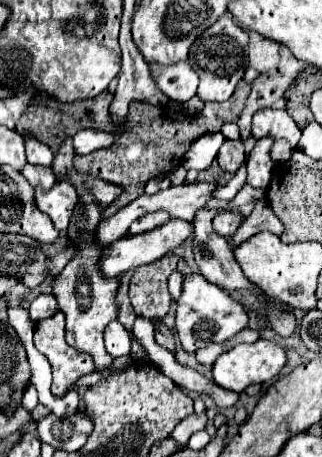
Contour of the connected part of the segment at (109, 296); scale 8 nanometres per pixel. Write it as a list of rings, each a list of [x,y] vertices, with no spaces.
[[[65,140],[65,144],[61,144],[55,154],[53,174],[55,174],[57,182],[71,182],[79,194],[79,206],[75,206],[75,214],[71,216],[71,222],[67,228],[67,242],[69,242],[69,246],[79,248],[79,254],[75,254],[71,264],[67,264],[65,270],[59,276],[55,276],[53,296],[57,298],[59,308],[67,316],[67,342],[81,352],[91,354],[97,370],[105,370],[111,366],[113,358],[105,352],[103,330],[109,326],[109,322],[117,320],[117,316],[119,316],[119,304],[117,304],[115,296],[119,290],[121,276],[107,278],[99,270],[97,264],[99,264],[99,258],[103,256],[105,244],[99,244],[99,240],[95,238],[95,230],[97,230],[99,222],[103,220],[101,210],[105,210],[107,204],[111,204],[117,196],[121,196],[121,190],[119,190],[119,186],[111,186],[109,182],[91,178],[91,174],[79,174],[79,170],[75,170],[75,166],[73,166],[73,156],[75,156],[73,144],[71,144],[71,140]]]

